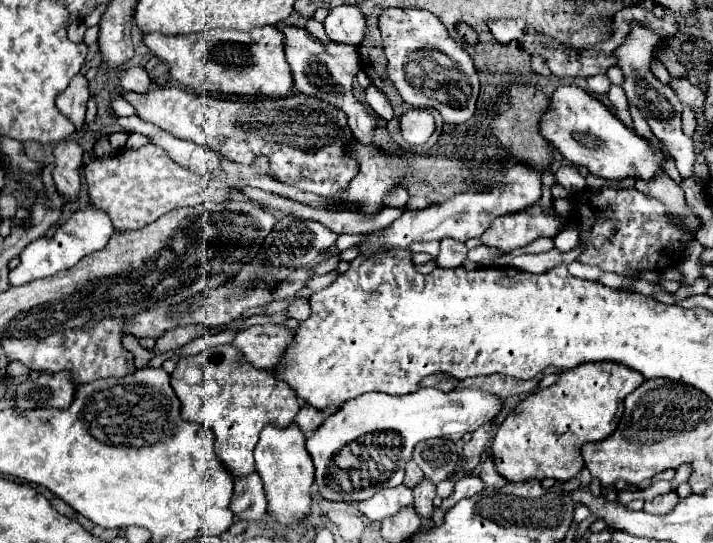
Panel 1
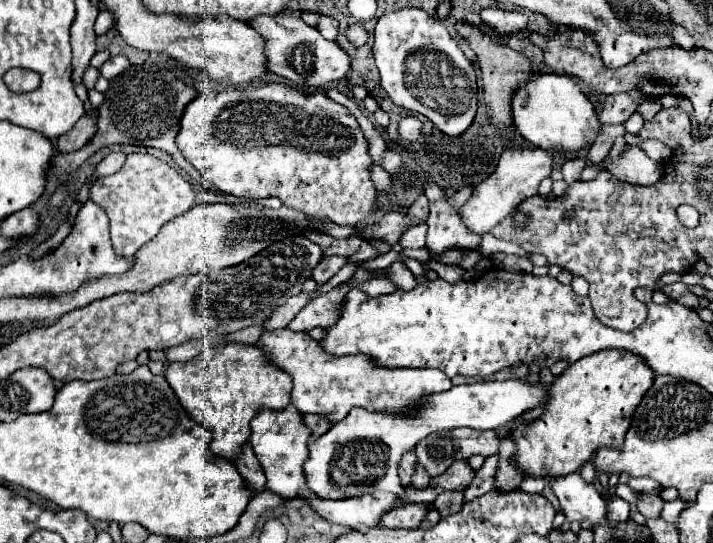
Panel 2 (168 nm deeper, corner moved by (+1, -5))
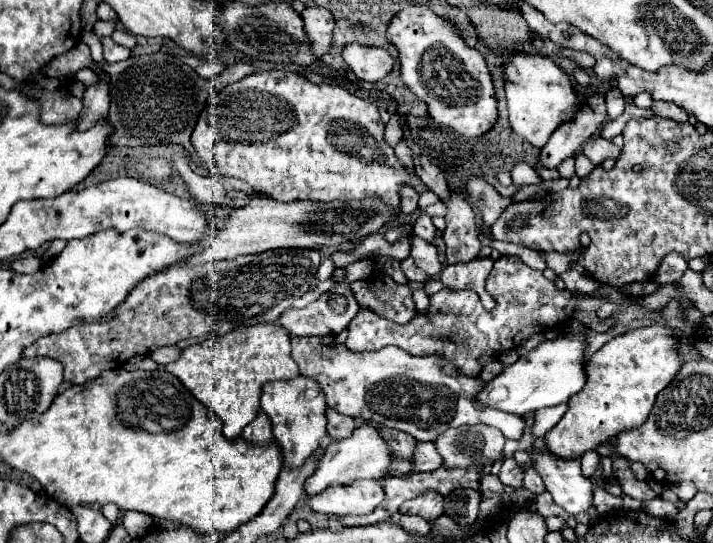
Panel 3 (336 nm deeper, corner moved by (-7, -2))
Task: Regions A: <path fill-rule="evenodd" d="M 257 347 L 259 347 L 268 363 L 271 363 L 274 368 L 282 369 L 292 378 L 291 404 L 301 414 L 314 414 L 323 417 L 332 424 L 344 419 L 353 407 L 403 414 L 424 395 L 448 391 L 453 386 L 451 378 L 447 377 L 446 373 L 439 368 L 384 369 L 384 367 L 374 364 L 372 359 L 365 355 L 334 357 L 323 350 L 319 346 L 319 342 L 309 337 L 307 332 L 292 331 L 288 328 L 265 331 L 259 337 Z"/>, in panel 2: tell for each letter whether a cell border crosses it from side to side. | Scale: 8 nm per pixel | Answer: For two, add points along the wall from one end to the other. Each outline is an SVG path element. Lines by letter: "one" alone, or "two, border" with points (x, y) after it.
A: one

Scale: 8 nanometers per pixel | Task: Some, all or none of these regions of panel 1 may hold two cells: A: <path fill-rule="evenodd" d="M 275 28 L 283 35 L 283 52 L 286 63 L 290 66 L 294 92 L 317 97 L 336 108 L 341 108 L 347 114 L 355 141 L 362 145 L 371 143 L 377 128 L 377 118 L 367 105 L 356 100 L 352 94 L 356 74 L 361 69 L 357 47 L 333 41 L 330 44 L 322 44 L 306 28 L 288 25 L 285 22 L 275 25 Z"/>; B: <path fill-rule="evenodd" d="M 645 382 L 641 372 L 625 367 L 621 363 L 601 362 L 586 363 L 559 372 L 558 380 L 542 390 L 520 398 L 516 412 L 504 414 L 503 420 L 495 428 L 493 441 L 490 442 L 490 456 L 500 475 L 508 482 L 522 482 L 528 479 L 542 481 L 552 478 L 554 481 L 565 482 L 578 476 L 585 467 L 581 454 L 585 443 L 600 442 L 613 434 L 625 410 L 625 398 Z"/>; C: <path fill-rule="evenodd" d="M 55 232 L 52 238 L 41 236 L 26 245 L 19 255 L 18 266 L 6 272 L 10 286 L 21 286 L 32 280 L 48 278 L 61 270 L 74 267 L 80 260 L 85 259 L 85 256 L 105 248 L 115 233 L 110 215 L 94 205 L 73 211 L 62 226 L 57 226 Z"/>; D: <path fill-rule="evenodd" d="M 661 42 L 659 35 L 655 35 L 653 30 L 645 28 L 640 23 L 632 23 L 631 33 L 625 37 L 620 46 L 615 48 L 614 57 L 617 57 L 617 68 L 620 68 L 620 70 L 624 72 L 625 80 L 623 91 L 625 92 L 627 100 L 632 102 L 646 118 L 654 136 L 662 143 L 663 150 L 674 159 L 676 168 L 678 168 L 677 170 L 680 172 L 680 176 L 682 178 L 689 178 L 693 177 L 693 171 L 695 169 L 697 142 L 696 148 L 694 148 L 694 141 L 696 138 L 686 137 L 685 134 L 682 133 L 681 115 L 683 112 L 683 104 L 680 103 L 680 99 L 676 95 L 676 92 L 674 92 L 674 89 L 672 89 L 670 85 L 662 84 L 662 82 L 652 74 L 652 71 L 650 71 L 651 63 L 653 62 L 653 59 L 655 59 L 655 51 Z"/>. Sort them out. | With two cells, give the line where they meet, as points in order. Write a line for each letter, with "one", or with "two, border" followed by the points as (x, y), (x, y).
A: one
B: one
C: one
D: one

